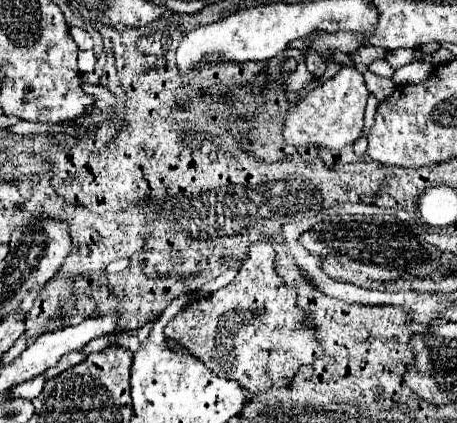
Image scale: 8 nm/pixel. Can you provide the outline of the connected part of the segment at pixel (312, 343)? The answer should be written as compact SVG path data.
M270 242L252 244L248 248L248 256L244 264L240 266L236 278L228 286L220 288L208 298L192 302L184 310L180 310L164 328L164 334L170 340L176 340L188 352L202 358L204 364L214 374L236 380L240 386L244 386L252 394L266 392L270 388L288 386L294 372L300 366L312 364L322 354L322 348L312 334L310 322L304 318L304 312L296 308L296 292L292 288L286 288L284 282L276 276L274 258L276 258L276 252Z

